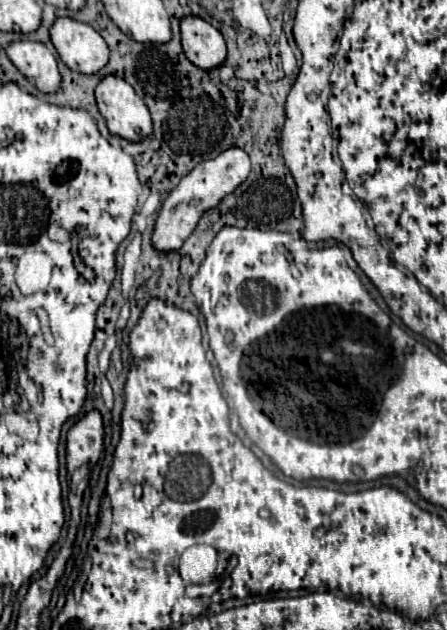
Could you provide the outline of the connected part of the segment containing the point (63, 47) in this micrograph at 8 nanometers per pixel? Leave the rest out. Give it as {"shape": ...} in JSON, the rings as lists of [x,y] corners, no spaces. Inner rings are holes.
{"shape":[[[60,17],[52,25],[50,35],[60,59],[72,71],[92,75],[108,63],[110,49],[106,41],[86,23]]]}

